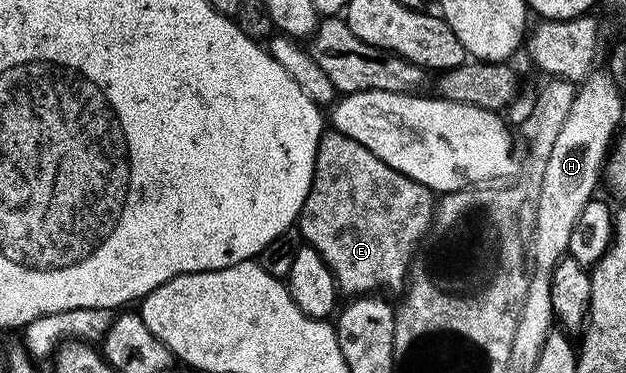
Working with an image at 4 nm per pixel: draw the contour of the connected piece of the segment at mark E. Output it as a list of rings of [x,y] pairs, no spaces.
[[[327,131],[317,147],[315,177],[299,212],[297,230],[302,240],[325,259],[335,280],[335,288],[342,296],[344,293],[344,298],[354,299],[376,291],[387,291],[383,289],[402,290],[409,280],[413,254],[426,238],[437,212],[431,200],[431,190],[377,159],[377,155],[360,141],[338,131]]]

